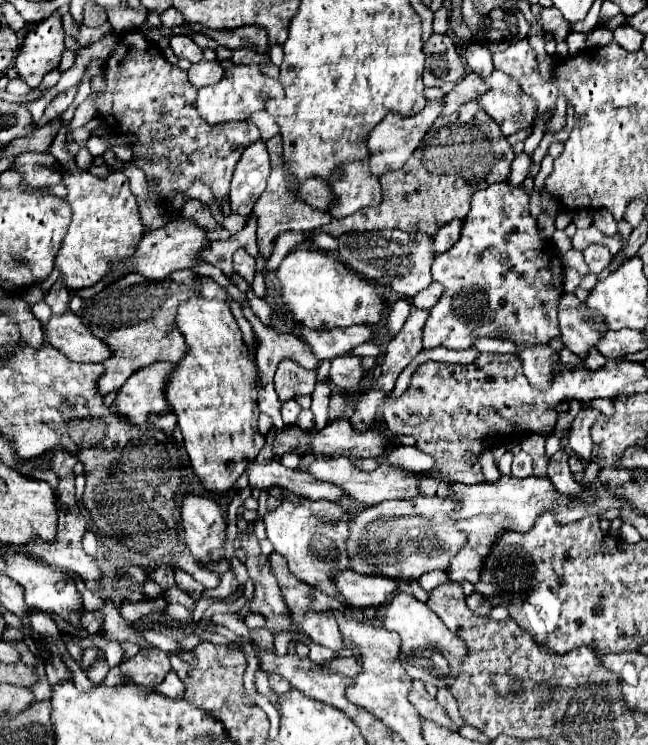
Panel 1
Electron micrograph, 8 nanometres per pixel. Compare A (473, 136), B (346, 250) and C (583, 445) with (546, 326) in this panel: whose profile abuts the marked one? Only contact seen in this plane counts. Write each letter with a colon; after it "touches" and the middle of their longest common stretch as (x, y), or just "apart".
A: touches (480, 190)
B: touches (430, 268)
C: apart

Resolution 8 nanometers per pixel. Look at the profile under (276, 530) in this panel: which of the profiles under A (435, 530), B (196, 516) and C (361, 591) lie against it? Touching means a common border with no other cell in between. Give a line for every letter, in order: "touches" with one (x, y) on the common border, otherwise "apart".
A: touches (346, 544)
B: apart
C: touches (335, 586)

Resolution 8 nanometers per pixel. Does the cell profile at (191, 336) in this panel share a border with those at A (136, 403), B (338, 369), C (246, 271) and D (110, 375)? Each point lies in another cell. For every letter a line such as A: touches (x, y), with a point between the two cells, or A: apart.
A: touches (164, 387)
B: apart
C: apart
D: touches (177, 329)

